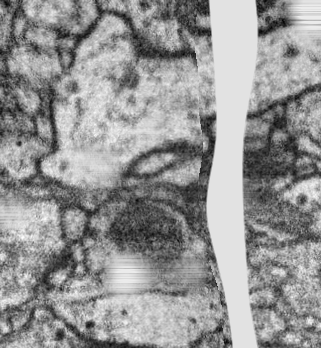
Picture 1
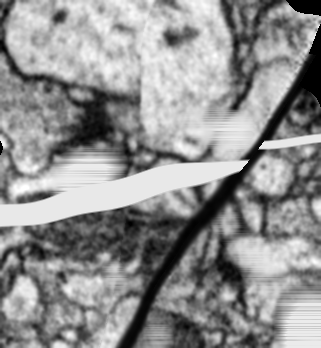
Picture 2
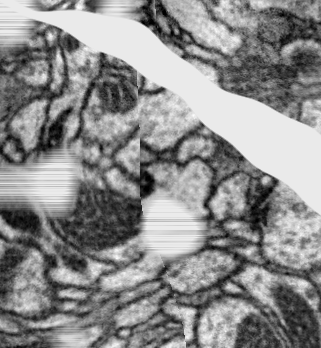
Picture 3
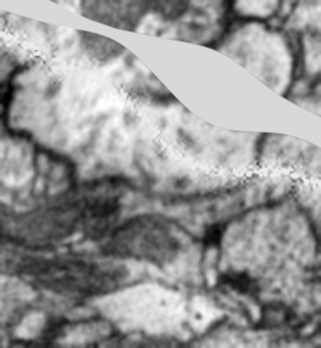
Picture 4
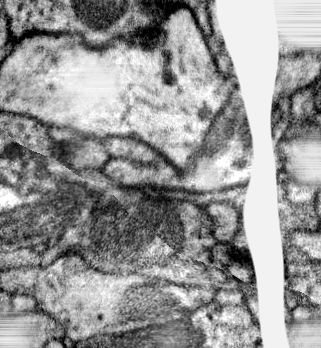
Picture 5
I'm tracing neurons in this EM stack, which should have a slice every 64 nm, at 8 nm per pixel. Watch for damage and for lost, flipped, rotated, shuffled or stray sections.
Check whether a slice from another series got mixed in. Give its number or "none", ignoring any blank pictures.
3

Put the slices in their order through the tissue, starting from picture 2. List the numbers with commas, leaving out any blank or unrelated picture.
2, 5, 1, 4

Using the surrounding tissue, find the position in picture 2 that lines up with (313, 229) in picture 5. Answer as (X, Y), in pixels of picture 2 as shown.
(259, 236)

